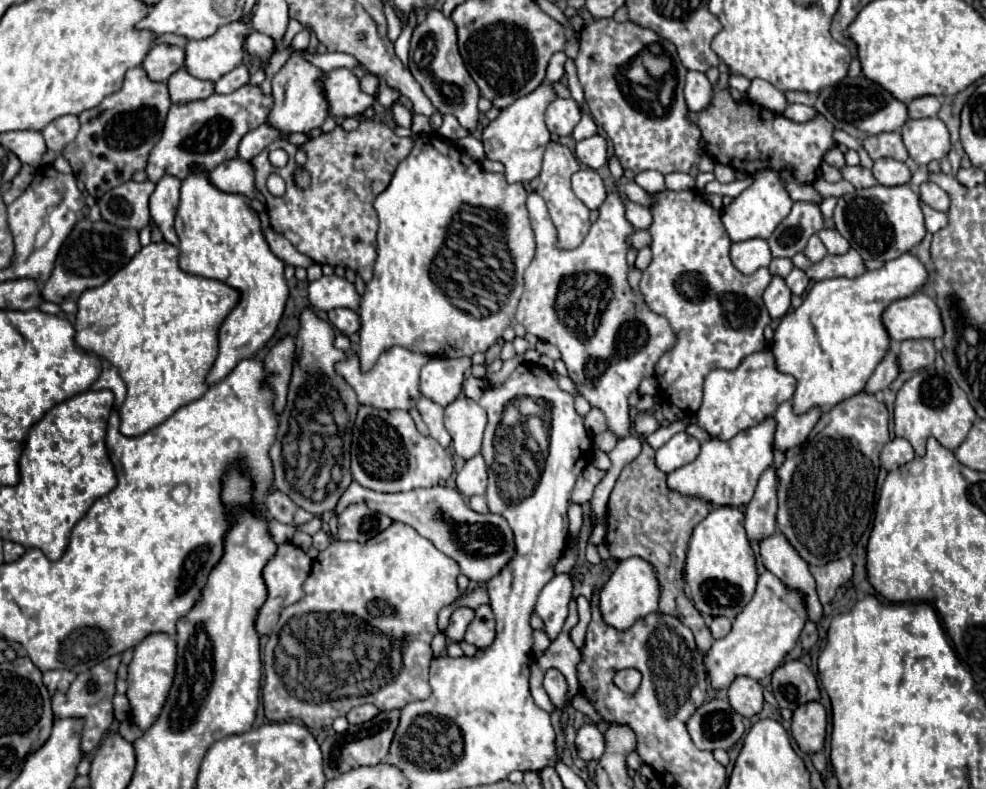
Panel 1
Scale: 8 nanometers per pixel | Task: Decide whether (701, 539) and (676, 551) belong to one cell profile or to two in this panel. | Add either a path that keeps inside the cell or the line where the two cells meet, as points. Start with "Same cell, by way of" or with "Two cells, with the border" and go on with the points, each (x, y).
Two cells, with the border (693, 602), (686, 592), (684, 582), (686, 552), (694, 526), (699, 524), (708, 515), (711, 506)

